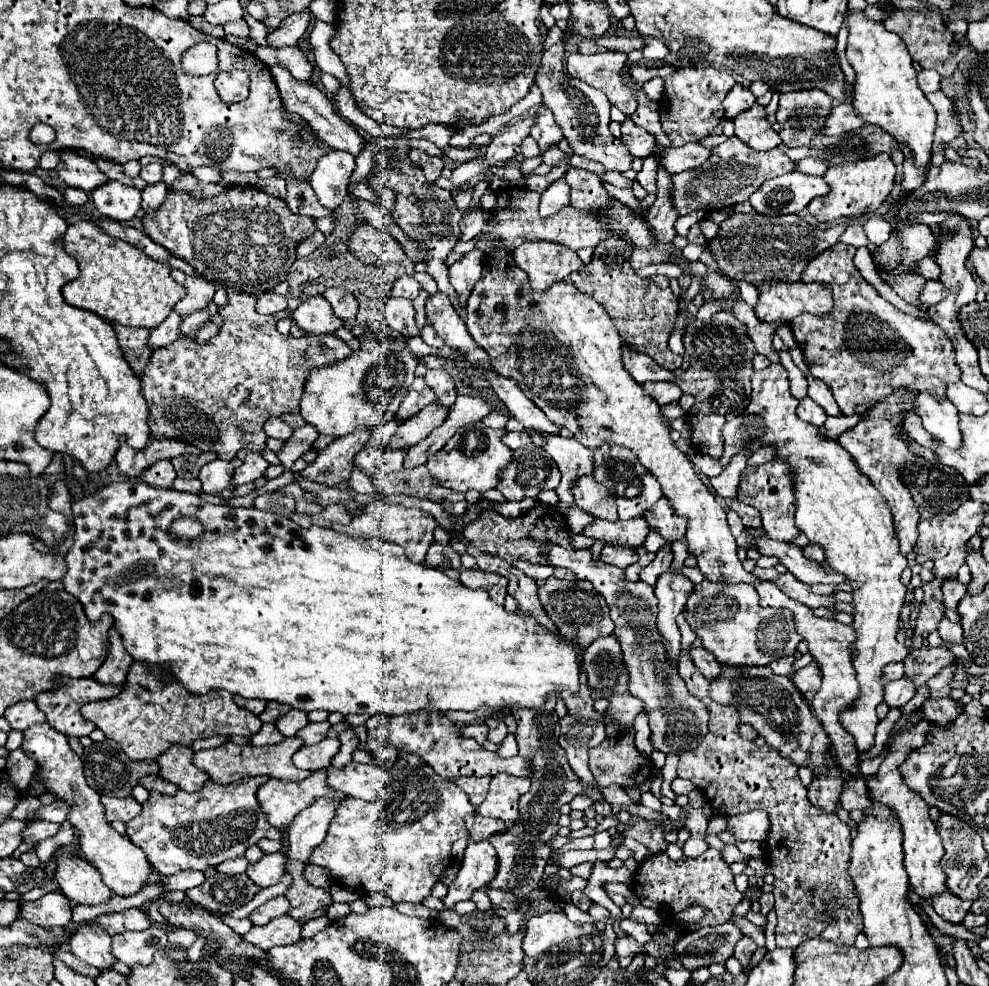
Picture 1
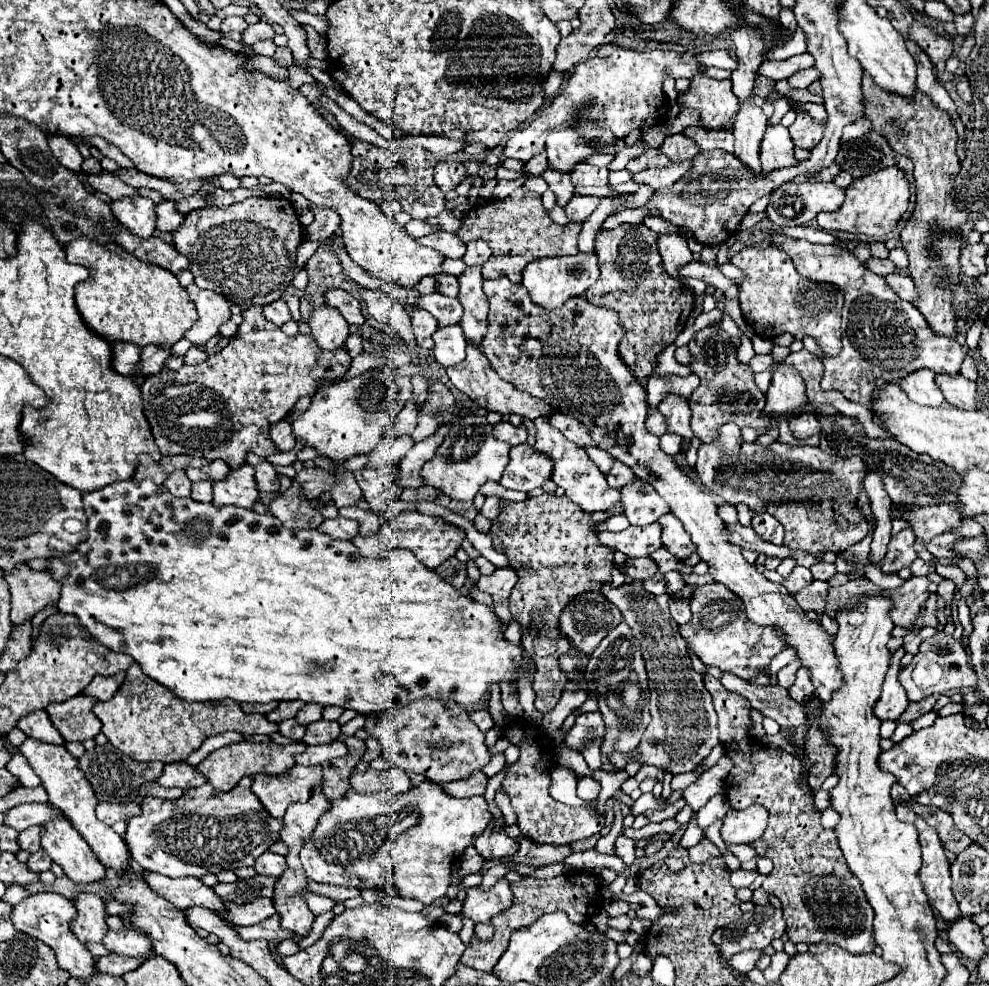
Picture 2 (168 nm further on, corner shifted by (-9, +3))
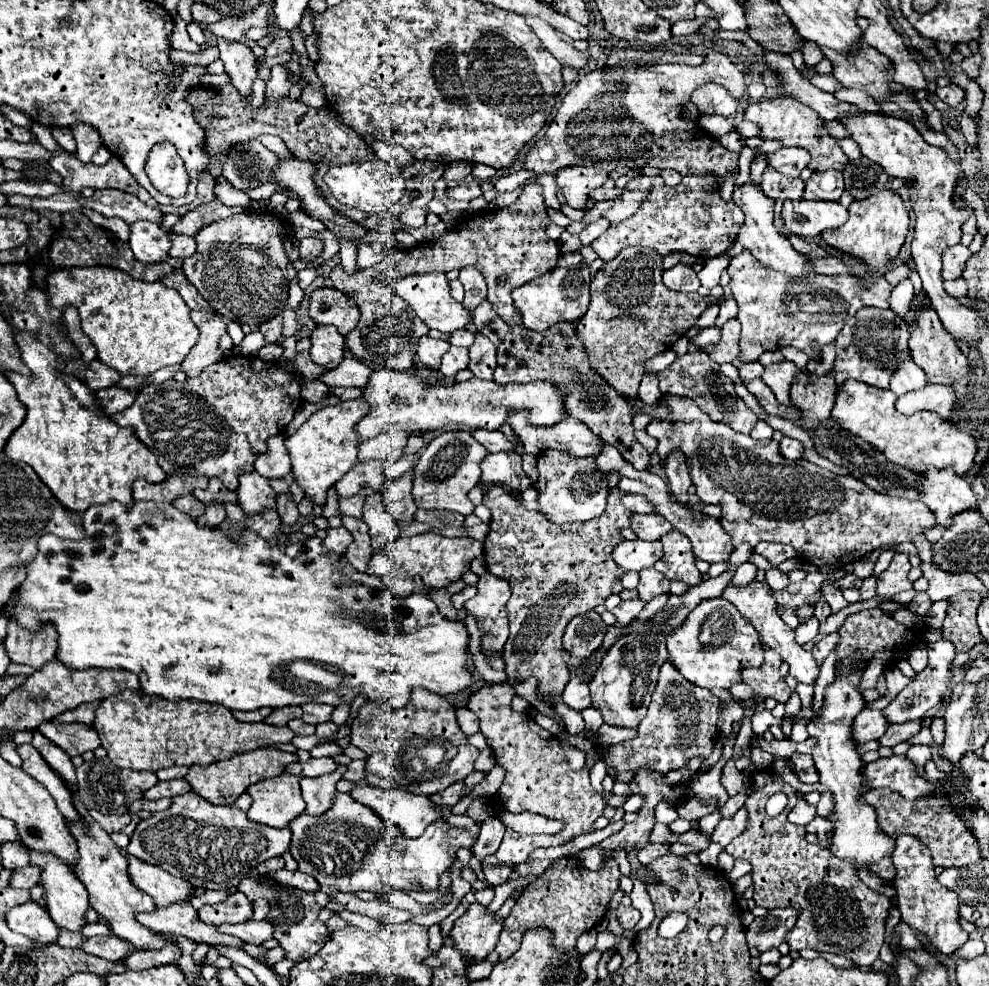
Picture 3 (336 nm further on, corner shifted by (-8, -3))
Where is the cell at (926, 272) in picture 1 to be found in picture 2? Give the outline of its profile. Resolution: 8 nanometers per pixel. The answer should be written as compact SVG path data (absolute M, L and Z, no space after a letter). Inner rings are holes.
M870 258L870 262L866 262L866 266L872 270L872 272L876 272L876 274L880 274L880 276L886 276L886 274L906 274L906 270L894 270L894 262L890 262L888 258L884 258L884 260L880 260L880 258Z

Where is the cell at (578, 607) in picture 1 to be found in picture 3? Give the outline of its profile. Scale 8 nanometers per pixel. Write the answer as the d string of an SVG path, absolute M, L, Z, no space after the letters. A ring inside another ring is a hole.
M587 612L585 616L577 616L567 624L563 634L563 650L577 658L587 658L601 646L605 632L607 624L599 614Z

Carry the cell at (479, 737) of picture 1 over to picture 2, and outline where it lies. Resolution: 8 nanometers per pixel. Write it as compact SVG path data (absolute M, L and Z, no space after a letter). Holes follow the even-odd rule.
M472 710L472 712L470 712L470 718L472 718L472 722L474 722L482 732L488 732L488 730L494 726L494 720L492 720L492 716L490 716L486 710Z

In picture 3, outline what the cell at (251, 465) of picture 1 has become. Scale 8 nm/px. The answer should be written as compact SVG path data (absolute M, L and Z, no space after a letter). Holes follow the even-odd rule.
M249 472L239 476L239 488L237 488L237 502L249 516L261 514L265 510L275 508L275 490L269 486L269 482L257 474Z

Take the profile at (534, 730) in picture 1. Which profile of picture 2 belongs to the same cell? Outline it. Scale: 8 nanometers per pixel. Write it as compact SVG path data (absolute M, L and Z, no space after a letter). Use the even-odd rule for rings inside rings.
M542 494L524 502L502 504L500 516L492 522L490 538L496 552L502 552L518 574L518 582L510 594L510 612L522 626L522 646L538 666L534 674L536 710L542 714L554 710L564 686L566 672L558 664L558 656L568 650L568 642L560 636L558 616L562 608L580 592L598 590L602 582L610 582L614 564L612 550L600 544L592 526L606 520L610 514L620 514L622 504L612 506L606 514L588 514L574 506L570 498Z

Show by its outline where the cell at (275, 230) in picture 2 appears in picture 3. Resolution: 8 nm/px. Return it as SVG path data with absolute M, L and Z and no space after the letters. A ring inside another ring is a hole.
M243 210L199 230L195 236L197 254L183 262L183 274L217 314L239 324L259 326L287 308L289 258L283 248L285 238L285 220Z

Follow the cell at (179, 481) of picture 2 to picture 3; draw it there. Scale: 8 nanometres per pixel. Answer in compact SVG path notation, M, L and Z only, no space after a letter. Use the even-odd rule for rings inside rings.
M187 494L187 496L183 496L181 500L177 500L175 506L177 506L181 512L189 514L193 520L197 520L199 516L203 516L203 504L201 504L193 494Z

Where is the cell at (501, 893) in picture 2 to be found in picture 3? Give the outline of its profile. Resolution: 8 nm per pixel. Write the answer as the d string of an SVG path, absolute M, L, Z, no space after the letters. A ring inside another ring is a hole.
M471 904L469 910L455 922L449 938L453 940L453 948L461 952L463 962L469 966L471 962L485 960L495 950L501 928L503 920L495 920L485 906Z

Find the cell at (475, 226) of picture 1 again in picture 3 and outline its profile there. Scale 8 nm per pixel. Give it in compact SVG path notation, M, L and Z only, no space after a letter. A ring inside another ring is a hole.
M467 266L461 270L459 276L463 288L465 288L465 298L463 298L463 308L467 308L469 312L473 312L477 308L477 304L481 304L487 298L487 286L485 286L485 278L481 276L481 272L477 272L477 268Z

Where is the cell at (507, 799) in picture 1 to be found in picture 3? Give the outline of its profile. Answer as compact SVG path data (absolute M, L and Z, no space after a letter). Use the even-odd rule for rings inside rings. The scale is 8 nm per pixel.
M493 684L483 686L475 694L471 694L467 708L479 716L479 732L485 736L487 746L493 750L497 764L505 770L505 778L501 788L495 794L495 802L505 812L521 812L531 810L535 814L547 818L559 818L565 822L565 828L553 836L525 836L509 832L503 836L503 842L497 850L497 860L503 864L515 866L529 858L529 854L537 848L561 846L573 840L579 834L591 832L593 822L603 816L607 802L601 792L597 792L589 782L591 766L599 760L599 756L589 756L585 752L585 768L575 772L569 768L569 760L563 752L563 742L543 730L529 714L517 714L511 708L511 698L515 696L513 686L509 684Z

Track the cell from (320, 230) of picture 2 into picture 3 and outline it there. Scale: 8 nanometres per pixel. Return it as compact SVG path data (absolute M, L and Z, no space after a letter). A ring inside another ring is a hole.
M303 238L299 246L299 260L313 262L323 252L323 242L317 238Z

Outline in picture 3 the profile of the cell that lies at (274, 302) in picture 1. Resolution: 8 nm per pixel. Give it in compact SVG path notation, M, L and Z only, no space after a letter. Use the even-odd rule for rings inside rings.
M271 318L259 326L259 332L265 336L265 344L277 344L281 338L281 318Z

